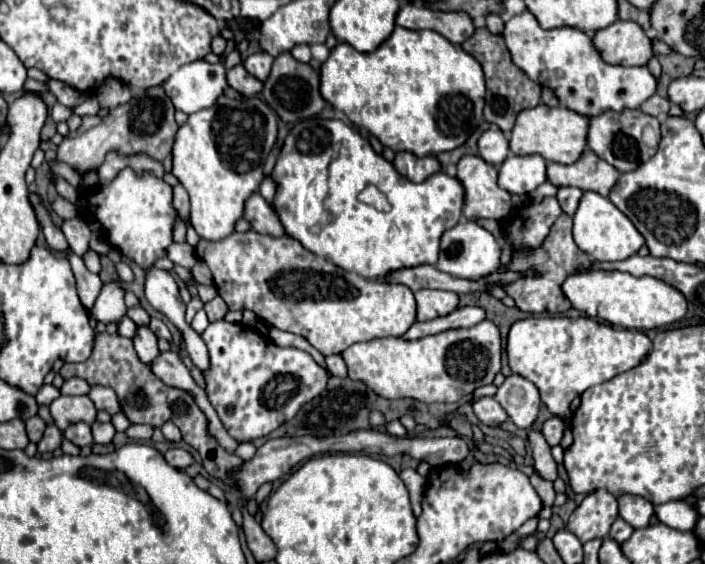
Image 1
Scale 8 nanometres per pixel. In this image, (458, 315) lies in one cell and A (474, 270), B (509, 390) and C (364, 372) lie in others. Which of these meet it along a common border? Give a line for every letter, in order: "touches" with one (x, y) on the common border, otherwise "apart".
A: apart
B: apart
C: touches (443, 330)

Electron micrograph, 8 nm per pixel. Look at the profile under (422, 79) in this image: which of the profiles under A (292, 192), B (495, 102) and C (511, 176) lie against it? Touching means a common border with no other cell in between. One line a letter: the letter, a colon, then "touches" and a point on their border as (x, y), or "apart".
A: touches (351, 124)
B: touches (483, 75)
C: apart

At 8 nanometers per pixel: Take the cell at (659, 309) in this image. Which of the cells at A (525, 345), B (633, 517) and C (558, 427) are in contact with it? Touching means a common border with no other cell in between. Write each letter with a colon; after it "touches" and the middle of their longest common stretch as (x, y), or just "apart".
A: touches (613, 324)
B: apart
C: apart

